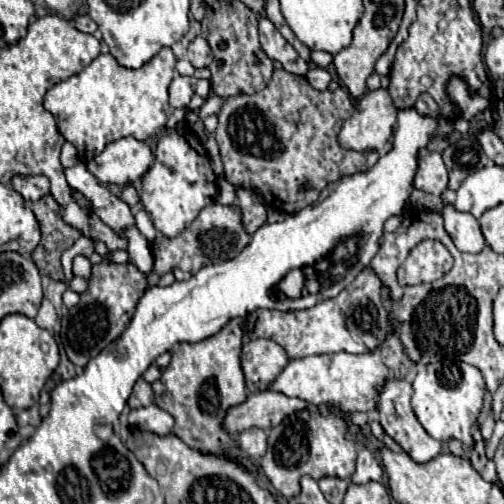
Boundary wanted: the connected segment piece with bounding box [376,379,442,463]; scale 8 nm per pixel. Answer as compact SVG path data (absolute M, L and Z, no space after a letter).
M386 379L384 385L378 389L378 413L380 413L380 425L384 427L384 431L418 463L426 463L430 459L434 459L440 451L442 445L440 441L432 439L424 427L418 423L412 407L410 407L410 397L412 397L412 383L406 379Z

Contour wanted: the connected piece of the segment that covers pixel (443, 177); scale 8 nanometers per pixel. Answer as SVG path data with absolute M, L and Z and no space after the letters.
M428 151L418 157L418 171L414 175L414 187L432 195L442 195L448 187L448 171L442 163L440 153Z

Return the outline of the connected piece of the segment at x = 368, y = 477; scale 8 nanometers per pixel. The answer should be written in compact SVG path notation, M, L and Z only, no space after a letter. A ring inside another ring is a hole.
M360 449L358 451L358 461L356 461L356 473L352 475L352 483L368 483L368 481L382 481L384 471L382 465L378 463L376 455L370 449Z

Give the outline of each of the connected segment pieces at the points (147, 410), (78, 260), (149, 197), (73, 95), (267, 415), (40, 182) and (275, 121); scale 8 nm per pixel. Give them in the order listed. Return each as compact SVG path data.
M158 405L132 409L128 415L128 421L130 421L130 425L138 427L140 431L152 431L158 435L168 435L174 427L172 415L162 411Z
M84 255L74 257L74 267L72 267L76 277L90 277L90 261Z
M186 129L164 133L158 139L154 151L154 163L142 177L142 187L140 187L140 199L154 227L166 237L180 235L186 227L190 227L196 215L216 199L216 195L218 195L216 175L210 167L208 155L198 137L190 135L190 131Z
M164 47L140 69L126 69L106 53L66 81L52 85L44 97L44 107L54 115L58 131L70 141L84 161L92 161L104 147L122 137L148 141L166 123L168 85L174 77L176 57Z
M260 391L256 395L250 395L244 403L236 405L236 407L230 407L228 413L226 413L226 419L224 419L224 427L232 433L232 435L238 435L240 431L248 429L248 427L260 427L260 429L270 429L270 427L276 427L282 423L282 419L296 411L302 411L302 409L308 409L312 405L308 405L304 399L292 399L292 397L286 397L282 393L276 393L276 391Z
M44 175L36 177L14 177L12 187L22 195L22 197L44 197L50 191L50 181Z
M284 69L274 71L268 85L256 93L256 97L228 97L218 113L218 129L214 131L214 137L220 147L226 181L236 189L258 191L264 203L282 213L296 213L308 207L308 203L316 203L320 191L328 183L334 183L344 175L360 173L366 161L366 155L342 149L336 141L342 123L352 111L354 105L348 91L336 81L332 81L326 91L316 91L304 77Z

